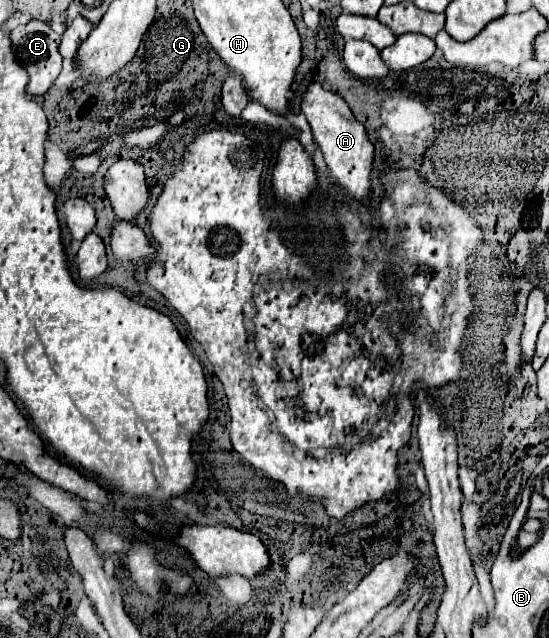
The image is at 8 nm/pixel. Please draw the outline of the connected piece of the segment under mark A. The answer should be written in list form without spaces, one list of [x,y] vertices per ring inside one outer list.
[[[320,82],[308,84],[300,102],[300,110],[312,128],[314,142],[318,144],[330,172],[354,200],[364,202],[370,194],[370,172],[374,160],[374,146],[368,140],[364,126],[354,118],[348,104],[336,92],[322,86]]]

